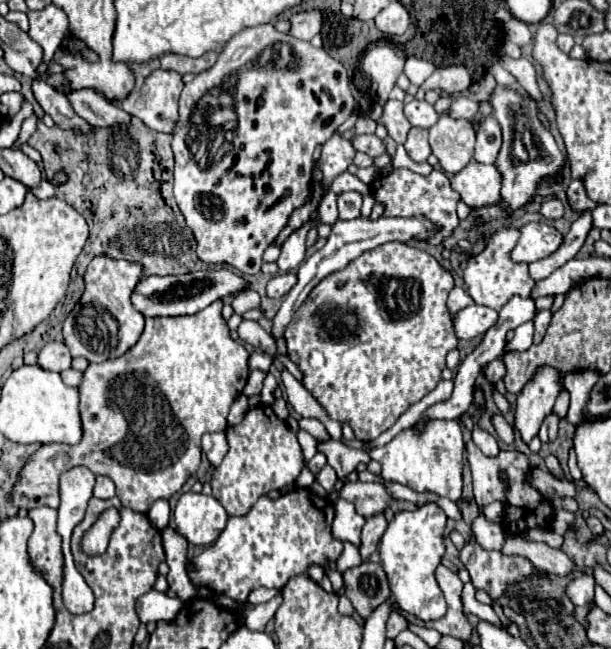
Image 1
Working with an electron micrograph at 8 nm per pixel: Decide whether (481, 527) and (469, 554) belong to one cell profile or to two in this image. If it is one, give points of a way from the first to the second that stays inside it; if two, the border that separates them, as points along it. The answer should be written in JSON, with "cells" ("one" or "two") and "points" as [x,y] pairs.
{"cells":"two","points":[[475,536],[476,539],[480,542],[480,545],[484,546],[484,549],[496,551],[502,550]]}

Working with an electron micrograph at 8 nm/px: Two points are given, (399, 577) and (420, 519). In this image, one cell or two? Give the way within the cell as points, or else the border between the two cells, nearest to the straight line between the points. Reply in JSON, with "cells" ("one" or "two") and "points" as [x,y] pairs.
{"cells":"one","points":[[414,571]]}

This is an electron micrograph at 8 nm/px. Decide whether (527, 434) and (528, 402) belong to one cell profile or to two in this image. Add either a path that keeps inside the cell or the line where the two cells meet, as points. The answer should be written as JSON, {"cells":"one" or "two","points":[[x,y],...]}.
{"cells":"one","points":[[522,418]]}

